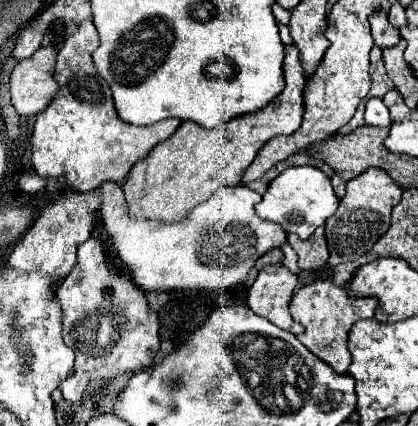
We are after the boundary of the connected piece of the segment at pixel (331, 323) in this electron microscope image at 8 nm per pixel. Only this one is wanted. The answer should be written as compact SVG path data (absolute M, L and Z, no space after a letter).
M329 279L313 281L305 287L301 287L293 299L291 299L291 315L297 323L305 327L305 333L297 335L297 339L313 351L319 359L323 359L327 365L331 365L337 373L345 373L347 365L351 363L351 355L347 351L347 333L351 325L359 319L371 319L377 307L375 297L351 297L343 287L333 285Z

